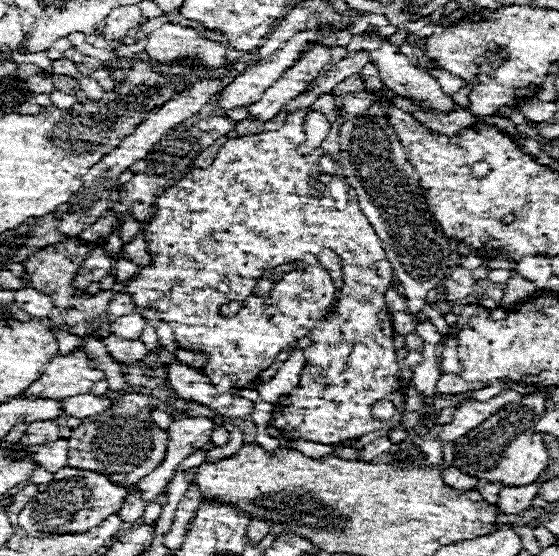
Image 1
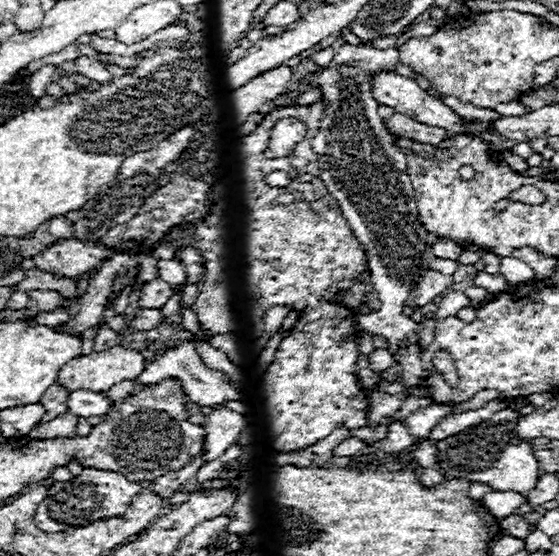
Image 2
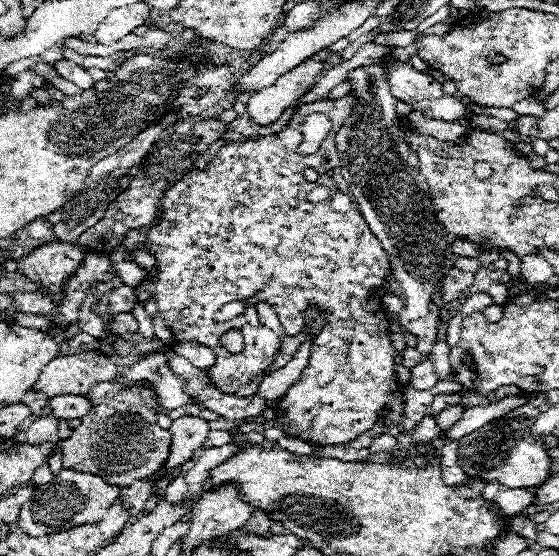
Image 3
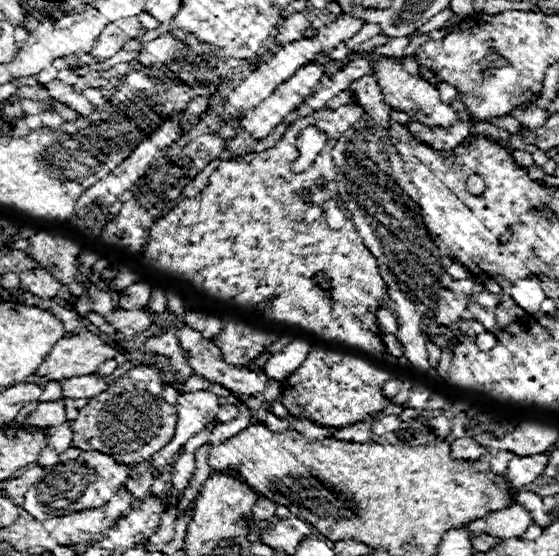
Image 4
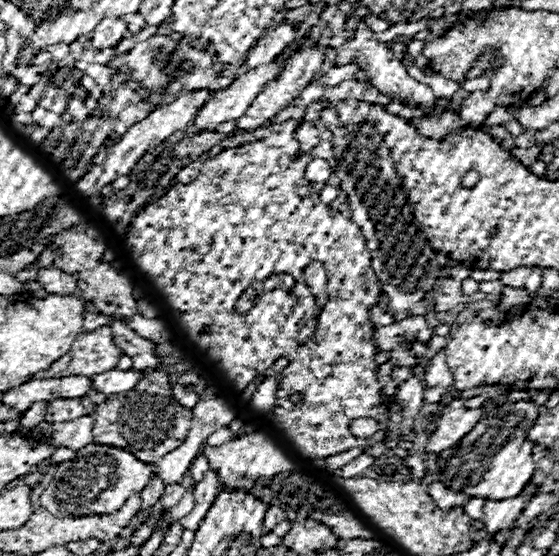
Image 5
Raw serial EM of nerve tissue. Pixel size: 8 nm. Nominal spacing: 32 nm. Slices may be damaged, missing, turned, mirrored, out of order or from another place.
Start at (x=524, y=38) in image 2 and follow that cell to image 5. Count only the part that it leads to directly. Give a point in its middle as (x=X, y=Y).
(x=526, y=46)

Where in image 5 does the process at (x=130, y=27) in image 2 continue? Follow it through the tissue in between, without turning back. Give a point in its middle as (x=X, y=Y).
(x=107, y=33)

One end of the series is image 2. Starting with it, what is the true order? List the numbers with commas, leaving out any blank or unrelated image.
2, 3, 4, 1, 5

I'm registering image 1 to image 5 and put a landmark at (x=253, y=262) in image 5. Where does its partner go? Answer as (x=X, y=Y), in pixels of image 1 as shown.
(x=268, y=248)

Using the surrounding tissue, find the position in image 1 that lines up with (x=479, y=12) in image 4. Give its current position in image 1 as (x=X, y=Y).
(x=480, y=8)

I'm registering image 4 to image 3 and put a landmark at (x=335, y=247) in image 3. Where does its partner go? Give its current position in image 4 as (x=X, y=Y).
(x=329, y=266)

